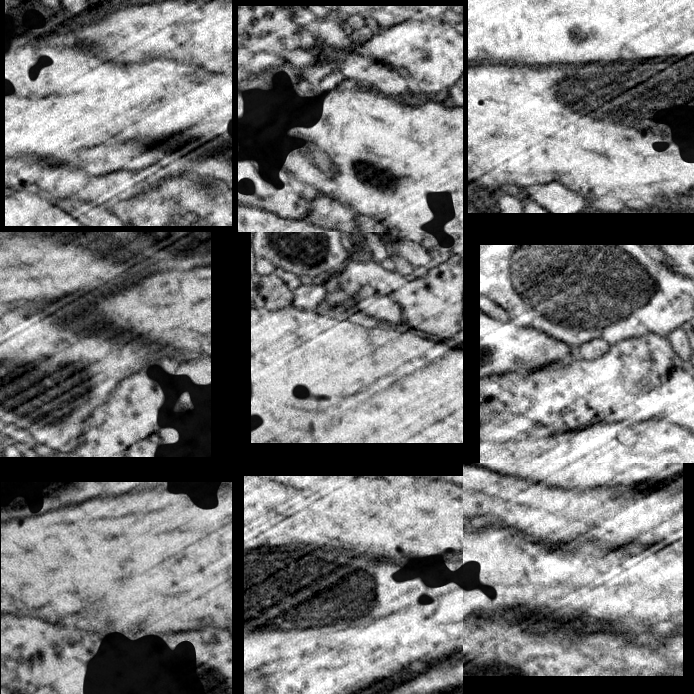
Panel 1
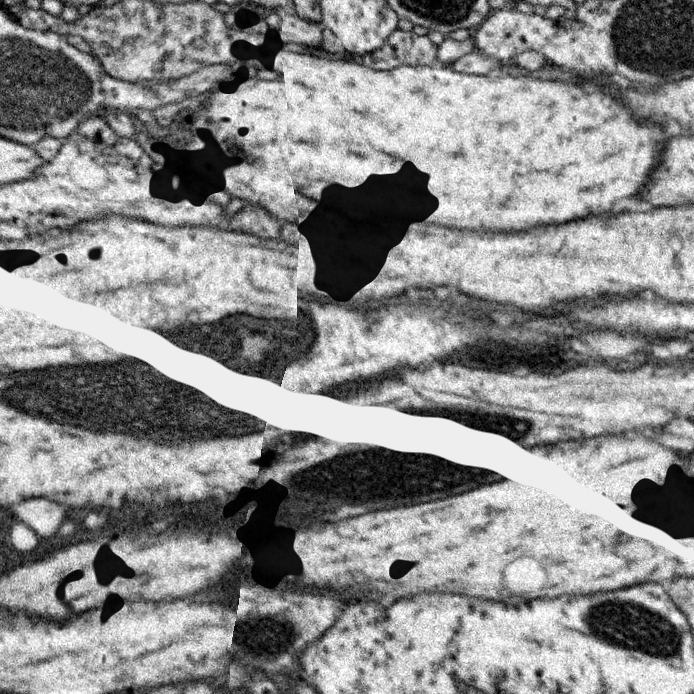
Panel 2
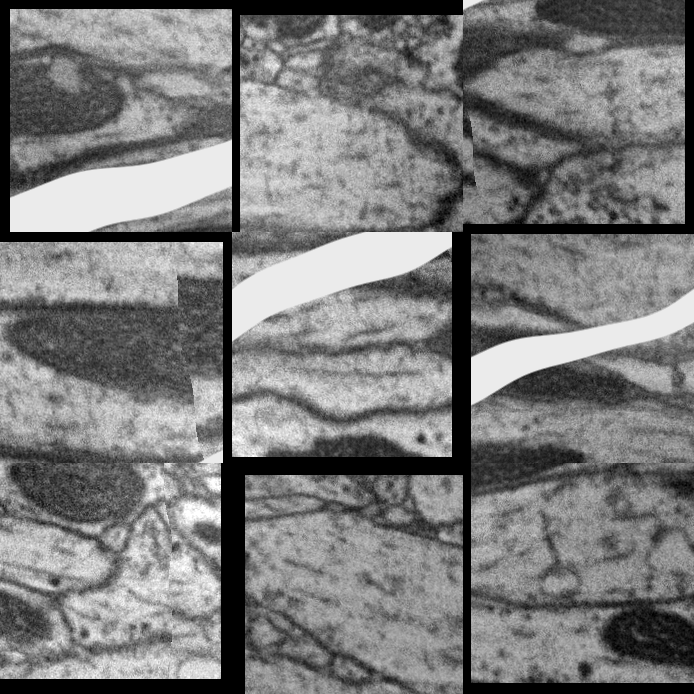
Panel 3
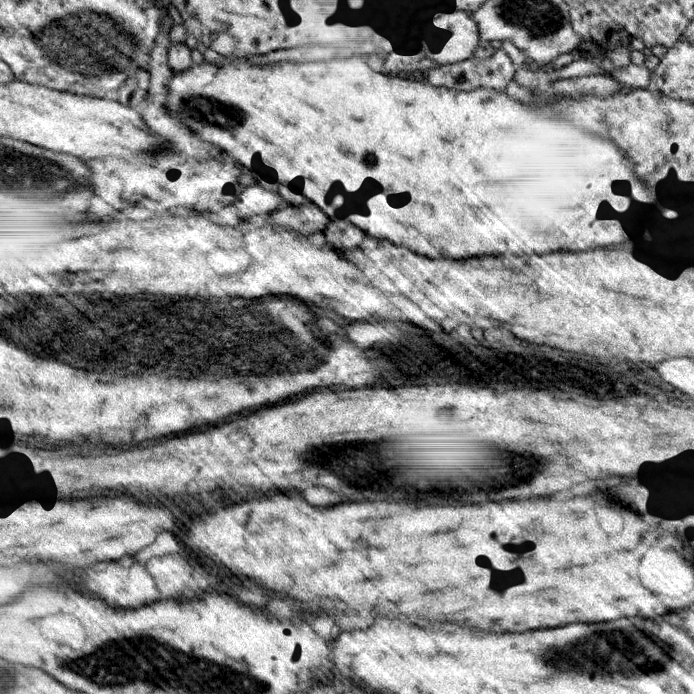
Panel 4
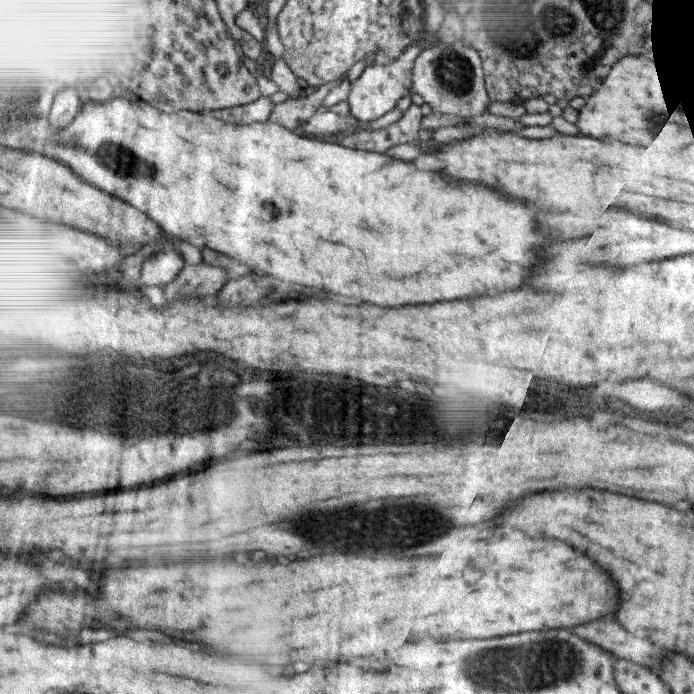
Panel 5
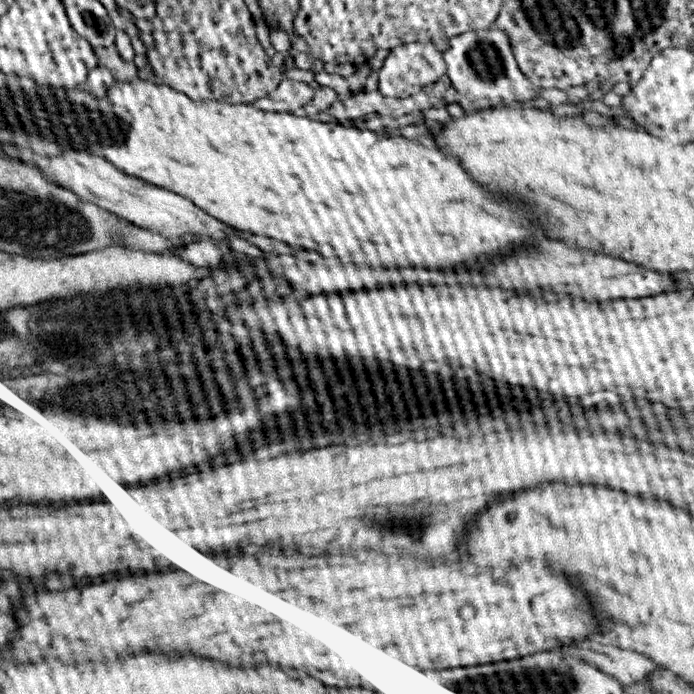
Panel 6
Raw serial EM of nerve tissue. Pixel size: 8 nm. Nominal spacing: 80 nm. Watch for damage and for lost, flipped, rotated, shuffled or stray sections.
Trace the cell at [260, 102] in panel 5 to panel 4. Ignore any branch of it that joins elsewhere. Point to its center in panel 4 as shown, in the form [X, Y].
[310, 53]

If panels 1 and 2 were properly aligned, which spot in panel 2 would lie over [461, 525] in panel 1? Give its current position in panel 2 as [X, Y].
[393, 259]

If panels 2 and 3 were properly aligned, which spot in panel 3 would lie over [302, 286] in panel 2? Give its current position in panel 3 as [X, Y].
[121, 53]

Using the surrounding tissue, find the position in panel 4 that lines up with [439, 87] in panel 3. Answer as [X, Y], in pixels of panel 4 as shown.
[671, 105]

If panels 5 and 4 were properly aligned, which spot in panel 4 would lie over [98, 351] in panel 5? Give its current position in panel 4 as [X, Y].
[158, 287]

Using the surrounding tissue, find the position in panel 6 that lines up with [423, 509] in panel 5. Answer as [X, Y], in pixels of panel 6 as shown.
[438, 498]

